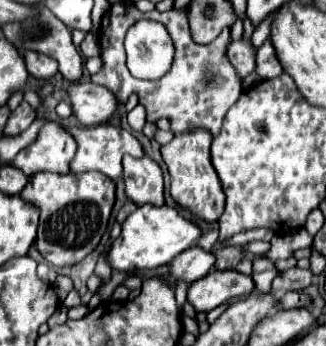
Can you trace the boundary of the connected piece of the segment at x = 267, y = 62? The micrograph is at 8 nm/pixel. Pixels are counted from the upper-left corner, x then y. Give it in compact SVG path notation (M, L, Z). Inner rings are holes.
M264 41L264 45L258 49L258 55L256 55L256 73L262 77L262 79L274 79L282 73L282 65L278 63L278 57L276 57L276 51L268 41Z

